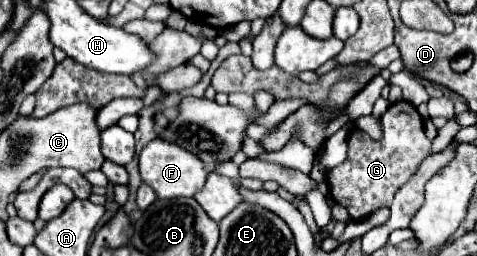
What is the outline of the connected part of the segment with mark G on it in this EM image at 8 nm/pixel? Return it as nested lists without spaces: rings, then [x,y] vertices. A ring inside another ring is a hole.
[[[406,101],[392,103],[380,121],[384,129],[382,141],[372,141],[364,131],[354,127],[348,137],[350,149],[346,161],[328,171],[330,195],[336,203],[346,207],[352,221],[364,219],[380,207],[390,207],[394,193],[416,173],[430,151],[430,139],[424,135],[424,121],[420,123],[420,113],[414,105]]]

